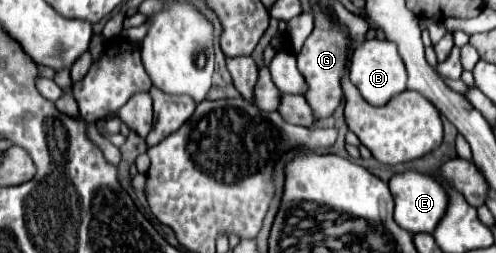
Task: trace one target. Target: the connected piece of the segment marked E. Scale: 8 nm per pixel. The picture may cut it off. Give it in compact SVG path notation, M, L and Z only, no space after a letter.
M405 171L397 173L389 179L389 189L395 199L395 221L407 229L409 233L433 233L441 217L447 209L447 193L445 189L429 175L417 173L417 171Z

